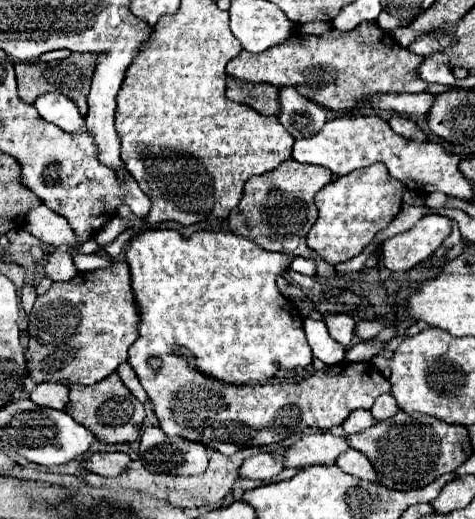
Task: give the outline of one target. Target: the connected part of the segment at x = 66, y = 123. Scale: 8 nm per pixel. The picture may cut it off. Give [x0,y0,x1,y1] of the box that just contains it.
[35,91,83,131]

